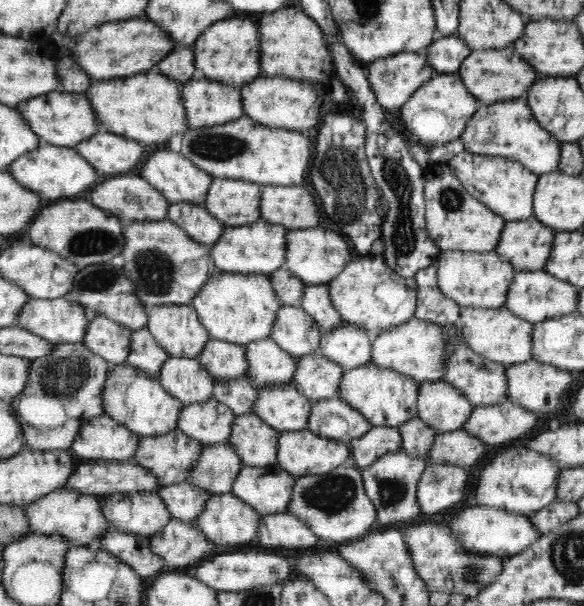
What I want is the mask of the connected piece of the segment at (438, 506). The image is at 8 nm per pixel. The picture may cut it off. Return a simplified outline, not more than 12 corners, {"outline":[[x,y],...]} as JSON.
{"outline":[[427,466],[416,493],[422,517],[463,501],[464,468]]}

